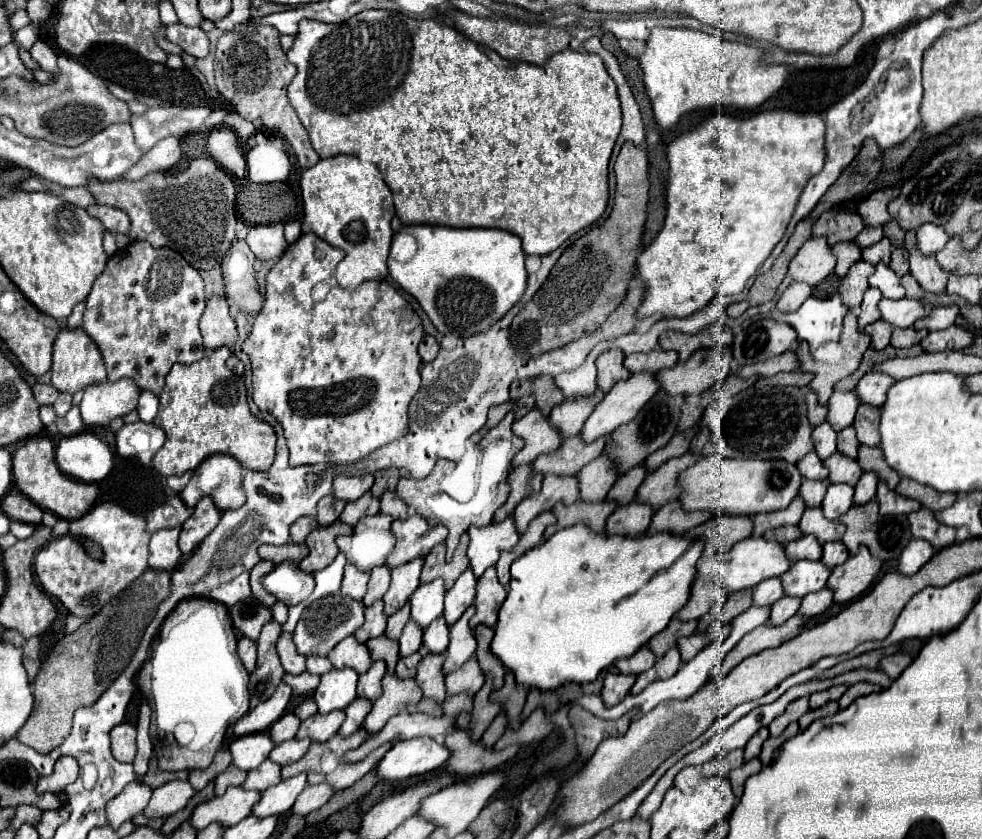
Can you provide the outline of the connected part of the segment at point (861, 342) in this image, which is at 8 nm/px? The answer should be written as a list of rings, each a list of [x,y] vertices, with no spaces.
[[[853,310],[847,312],[847,330],[843,330],[843,340],[845,340],[845,344],[843,344],[841,352],[831,352],[831,350],[825,352],[821,348],[819,348],[819,352],[811,352],[807,342],[799,342],[799,346],[795,348],[795,354],[799,356],[799,370],[813,374],[813,380],[807,384],[807,388],[811,388],[817,394],[819,404],[827,404],[827,400],[833,392],[833,384],[847,378],[849,374],[853,374],[861,362],[863,352],[869,348],[869,336],[857,330],[857,314]]]

